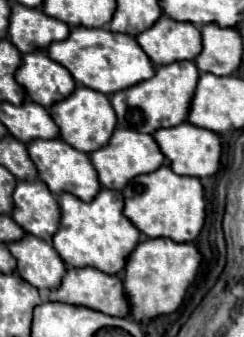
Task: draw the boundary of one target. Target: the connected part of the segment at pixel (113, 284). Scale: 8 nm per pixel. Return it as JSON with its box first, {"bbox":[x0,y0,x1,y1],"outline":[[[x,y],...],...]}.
{"bbox":[50,267,130,317],"outline":[[[94,267],[68,269],[62,285],[50,291],[50,301],[66,301],[90,307],[112,317],[128,317],[130,303],[118,275],[106,275]]]}

